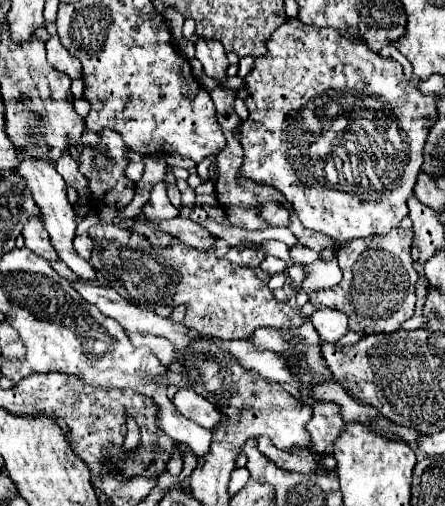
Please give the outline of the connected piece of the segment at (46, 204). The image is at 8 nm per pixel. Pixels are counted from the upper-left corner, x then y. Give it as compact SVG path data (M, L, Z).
M20 155L20 169L18 169L18 173L26 179L28 189L32 191L32 197L34 197L38 209L40 209L40 217L42 217L42 221L44 221L44 227L46 227L46 231L48 231L48 235L50 235L50 241L52 241L54 249L58 251L58 257L60 257L60 259L70 267L70 271L76 273L78 277L88 279L88 281L96 279L94 267L76 253L74 243L72 243L72 241L74 241L74 235L76 235L76 213L74 213L72 205L70 205L68 199L66 199L66 183L64 183L62 175L54 169L54 165L52 165L50 161L28 159L28 157L24 157L24 155Z

